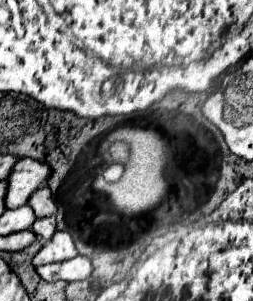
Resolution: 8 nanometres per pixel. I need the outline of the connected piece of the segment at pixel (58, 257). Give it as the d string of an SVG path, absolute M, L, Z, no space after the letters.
M56 232L54 238L34 256L34 266L52 264L52 262L64 262L66 258L74 258L76 246L68 232Z

